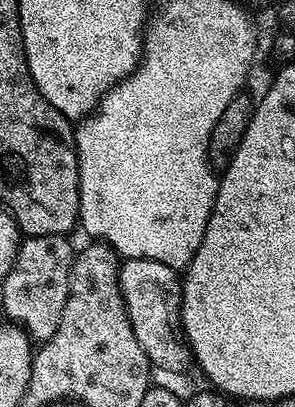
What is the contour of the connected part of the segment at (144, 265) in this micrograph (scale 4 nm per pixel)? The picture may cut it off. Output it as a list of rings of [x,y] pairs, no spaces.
[[[131,257],[119,265],[120,293],[138,344],[149,361],[168,372],[180,372],[190,364],[190,349],[180,327],[181,281],[177,269],[148,257]]]

